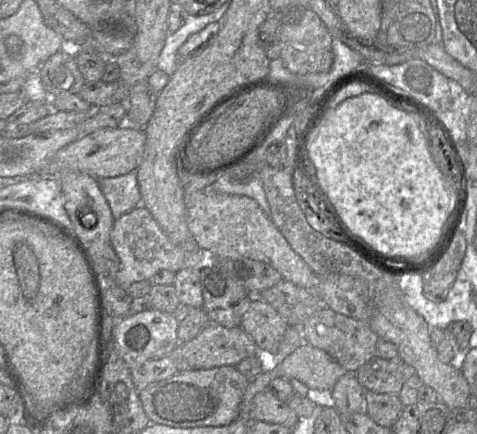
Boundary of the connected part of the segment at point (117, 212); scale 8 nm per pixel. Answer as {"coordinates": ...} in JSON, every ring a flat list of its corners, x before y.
{"coordinates":[[136,171,116,177,98,178,99,187,112,211,114,220,141,206,142,197]]}

